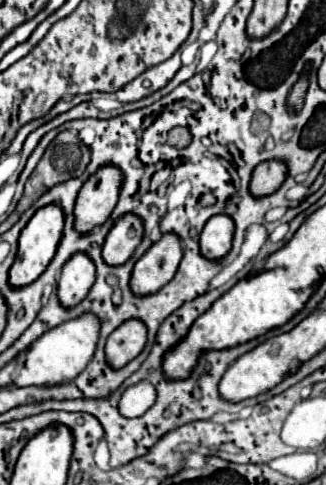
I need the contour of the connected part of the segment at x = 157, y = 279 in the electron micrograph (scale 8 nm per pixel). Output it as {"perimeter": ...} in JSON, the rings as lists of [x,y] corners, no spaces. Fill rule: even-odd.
{"perimeter":[[[175,233],[161,235],[147,253],[135,263],[131,275],[131,289],[135,295],[153,295],[169,283],[183,257],[181,239]]]}

